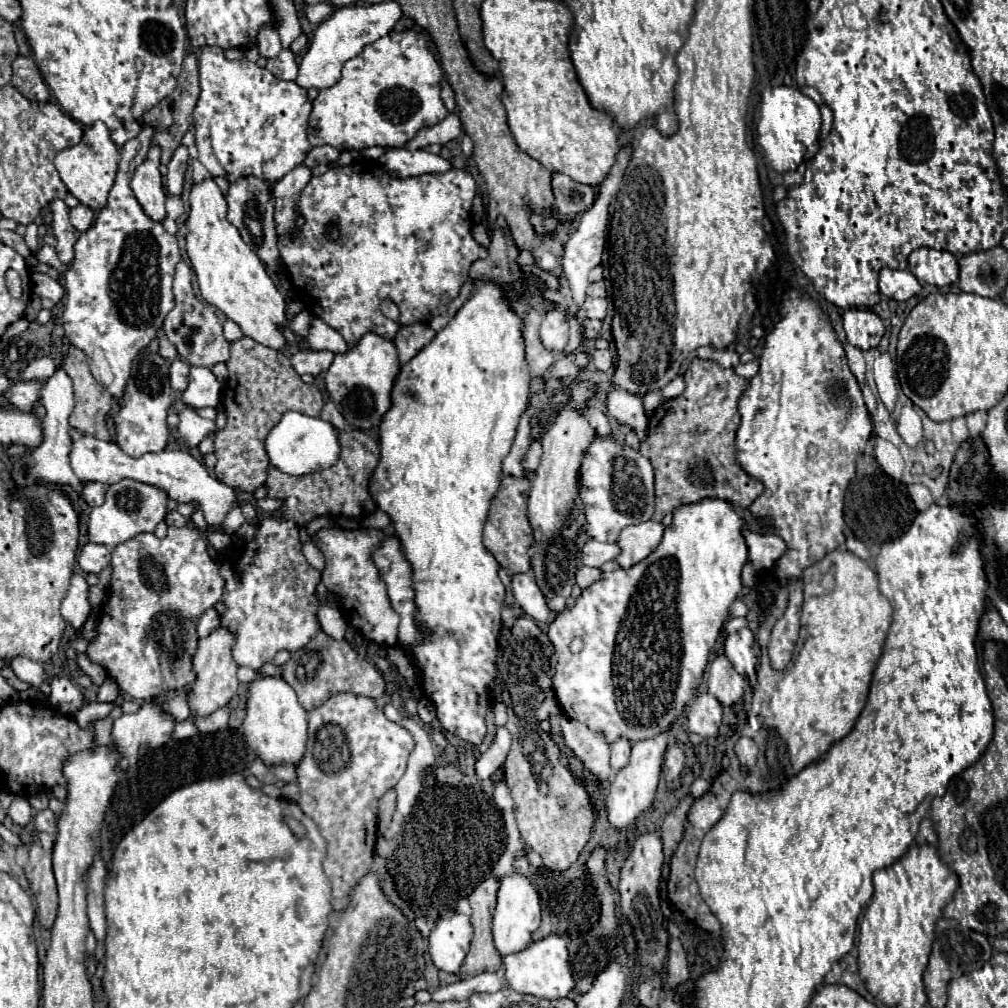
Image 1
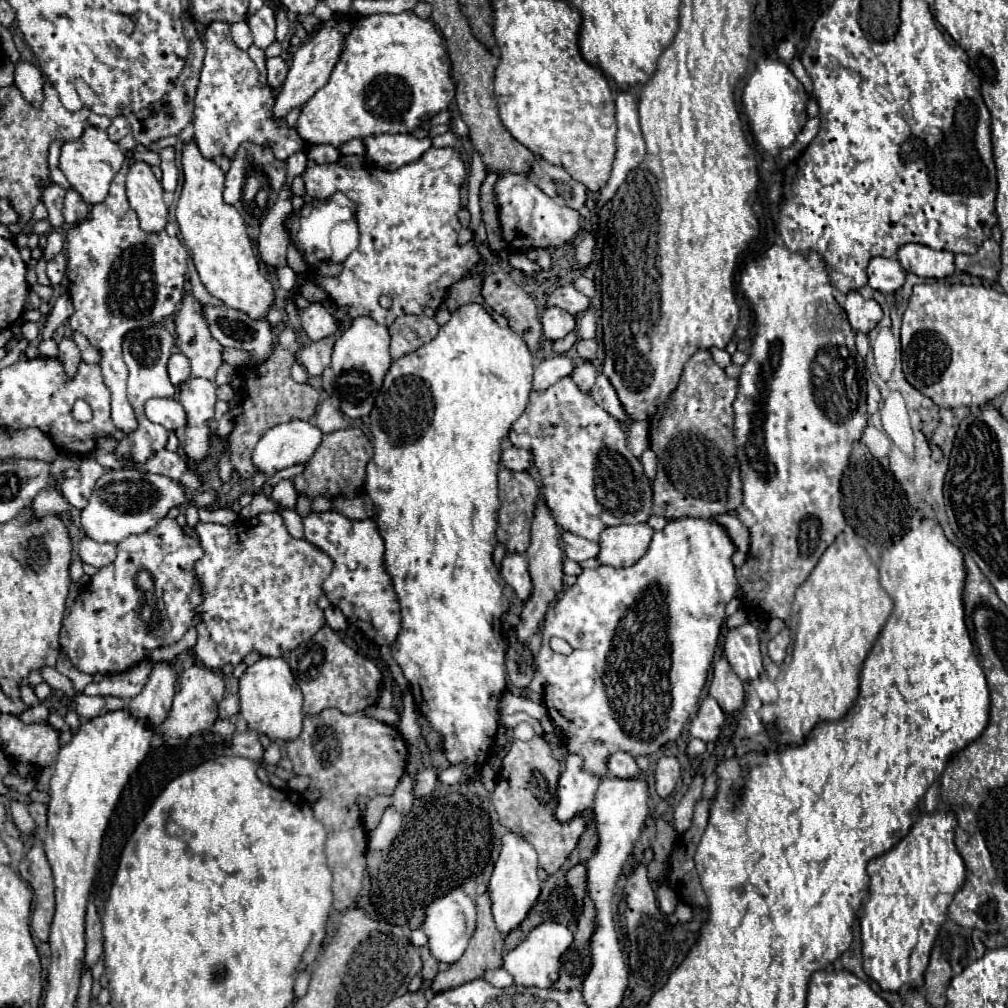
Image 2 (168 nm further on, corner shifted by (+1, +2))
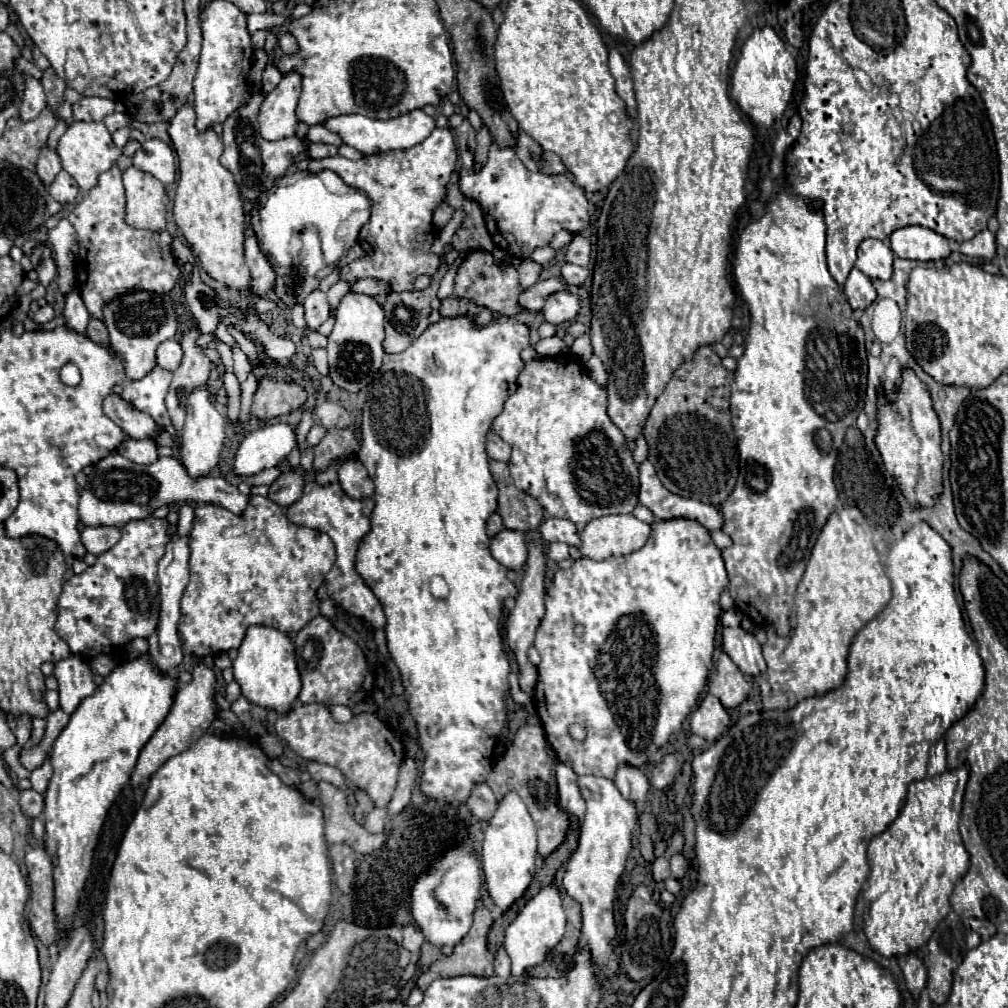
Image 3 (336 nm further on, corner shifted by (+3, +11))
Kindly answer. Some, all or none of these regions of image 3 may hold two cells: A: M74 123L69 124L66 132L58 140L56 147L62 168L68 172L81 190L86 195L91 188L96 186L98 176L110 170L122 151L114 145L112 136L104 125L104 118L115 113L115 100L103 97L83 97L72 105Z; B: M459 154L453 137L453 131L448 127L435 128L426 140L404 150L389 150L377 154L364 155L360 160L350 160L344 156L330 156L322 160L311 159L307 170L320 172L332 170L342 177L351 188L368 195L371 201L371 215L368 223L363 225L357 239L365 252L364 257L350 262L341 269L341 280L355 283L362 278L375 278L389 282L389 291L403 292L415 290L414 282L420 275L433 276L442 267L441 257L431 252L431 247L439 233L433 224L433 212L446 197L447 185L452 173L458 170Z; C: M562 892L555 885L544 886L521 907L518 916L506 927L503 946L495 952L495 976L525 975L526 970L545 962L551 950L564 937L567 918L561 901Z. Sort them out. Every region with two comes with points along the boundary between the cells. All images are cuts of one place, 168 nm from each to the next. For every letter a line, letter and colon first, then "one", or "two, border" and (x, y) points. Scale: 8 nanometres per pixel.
A: two, border (74, 121), (88, 121), (102, 121)
B: one
C: two, border (503, 946), (510, 961), (511, 974)

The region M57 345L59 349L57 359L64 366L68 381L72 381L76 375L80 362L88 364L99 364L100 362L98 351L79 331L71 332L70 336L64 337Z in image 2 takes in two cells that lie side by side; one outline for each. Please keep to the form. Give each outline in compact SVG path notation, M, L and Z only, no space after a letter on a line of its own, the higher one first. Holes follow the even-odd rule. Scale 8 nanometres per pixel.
M73 331L70 334L71 338L75 341L78 350L80 351L81 362L88 364L99 364L100 354L90 343L88 339L79 331Z
M71 336L64 337L57 345L57 359L64 366L67 380L72 381L81 362L80 351Z

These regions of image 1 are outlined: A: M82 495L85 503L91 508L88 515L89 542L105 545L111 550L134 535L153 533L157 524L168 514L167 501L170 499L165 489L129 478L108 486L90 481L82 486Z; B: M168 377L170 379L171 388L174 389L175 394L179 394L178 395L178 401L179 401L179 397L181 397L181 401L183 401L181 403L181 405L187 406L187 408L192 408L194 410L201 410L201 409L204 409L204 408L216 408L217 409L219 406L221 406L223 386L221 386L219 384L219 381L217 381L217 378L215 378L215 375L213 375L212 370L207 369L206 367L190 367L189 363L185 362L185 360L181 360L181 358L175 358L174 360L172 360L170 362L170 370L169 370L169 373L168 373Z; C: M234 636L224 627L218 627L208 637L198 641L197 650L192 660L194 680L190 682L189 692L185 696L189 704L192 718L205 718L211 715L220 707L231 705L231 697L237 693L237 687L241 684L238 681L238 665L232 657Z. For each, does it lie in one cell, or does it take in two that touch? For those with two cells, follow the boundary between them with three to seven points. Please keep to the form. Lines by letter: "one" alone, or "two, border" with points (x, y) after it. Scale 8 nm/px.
A: two, border (106, 486), (103, 501), (91, 508)
B: two, border (190, 367), (187, 385), (178, 393)
C: one

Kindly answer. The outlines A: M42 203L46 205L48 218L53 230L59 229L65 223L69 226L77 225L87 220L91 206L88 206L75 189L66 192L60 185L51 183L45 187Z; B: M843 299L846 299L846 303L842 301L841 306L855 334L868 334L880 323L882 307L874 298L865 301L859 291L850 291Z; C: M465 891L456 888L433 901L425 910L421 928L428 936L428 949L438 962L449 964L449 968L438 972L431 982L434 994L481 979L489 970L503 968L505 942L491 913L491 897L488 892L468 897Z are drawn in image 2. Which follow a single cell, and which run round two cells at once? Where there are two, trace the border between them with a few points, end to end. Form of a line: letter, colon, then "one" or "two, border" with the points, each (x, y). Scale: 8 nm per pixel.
A: two, border (67, 192), (64, 195), (61, 210), (65, 222)
B: one
C: two, border (474, 897), (476, 911), (474, 931), (461, 955), (453, 963), (449, 964)

